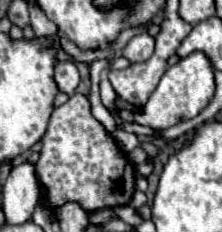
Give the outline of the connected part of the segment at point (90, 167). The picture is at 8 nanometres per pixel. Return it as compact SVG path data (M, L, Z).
M75 93L51 115L35 175L45 195L45 205L55 211L65 203L79 203L83 211L101 211L129 205L135 193L135 167L115 145L109 131L93 117L91 101Z

